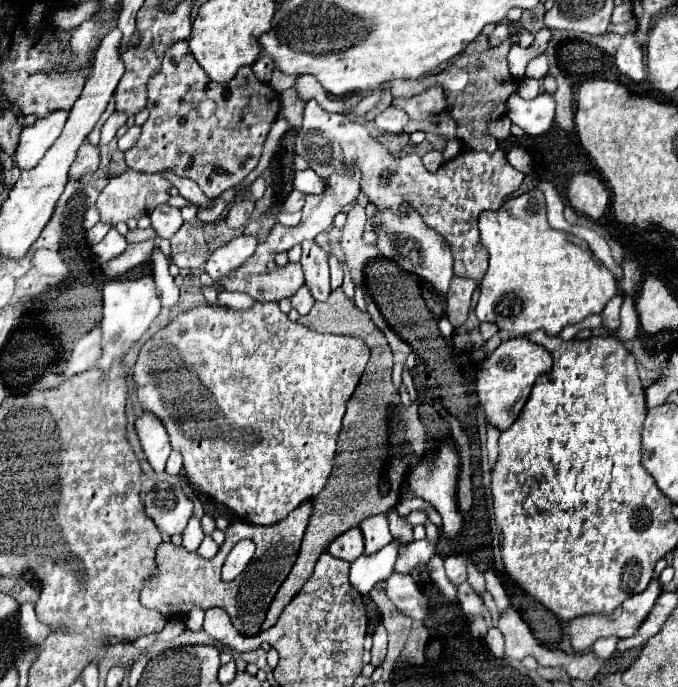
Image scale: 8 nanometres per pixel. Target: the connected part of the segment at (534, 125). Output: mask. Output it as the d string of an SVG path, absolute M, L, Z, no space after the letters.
M514 93L514 97L508 97L506 115L512 123L518 123L526 135L538 137L546 135L554 127L556 103L548 93L542 93L532 101L524 101L518 93Z

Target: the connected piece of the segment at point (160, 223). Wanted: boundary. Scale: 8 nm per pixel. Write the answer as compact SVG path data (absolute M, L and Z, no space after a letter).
M168 203L164 205L158 205L152 215L152 227L156 229L156 233L162 237L162 239L170 239L184 223L182 215L180 215L180 209L178 207L170 207Z

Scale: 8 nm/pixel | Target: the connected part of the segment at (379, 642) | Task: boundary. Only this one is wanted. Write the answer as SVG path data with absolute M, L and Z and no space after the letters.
M382 615L376 621L376 631L374 631L374 647L372 647L372 665L380 665L386 657L386 627L382 621Z

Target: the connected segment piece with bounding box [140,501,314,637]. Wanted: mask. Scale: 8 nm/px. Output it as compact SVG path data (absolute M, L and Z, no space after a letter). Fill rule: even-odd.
M304 501L300 507L296 507L292 513L288 513L288 517L282 519L280 523L264 525L264 527L252 525L246 521L232 523L228 527L224 545L220 547L218 555L210 561L202 559L198 553L190 553L182 547L174 547L170 541L164 541L156 551L158 575L150 583L144 585L144 589L140 593L140 603L144 607L160 611L166 621L182 619L194 607L200 607L204 611L210 607L222 607L230 615L232 625L242 635L246 635L246 637L258 635L272 597L276 595L276 591L280 589L280 585L288 577L288 573L298 557L298 549L300 549L304 531L308 527L308 521L312 517L312 509L314 509L312 501ZM240 539L254 541L256 553L240 577L236 577L230 583L224 583L220 577L222 563Z

